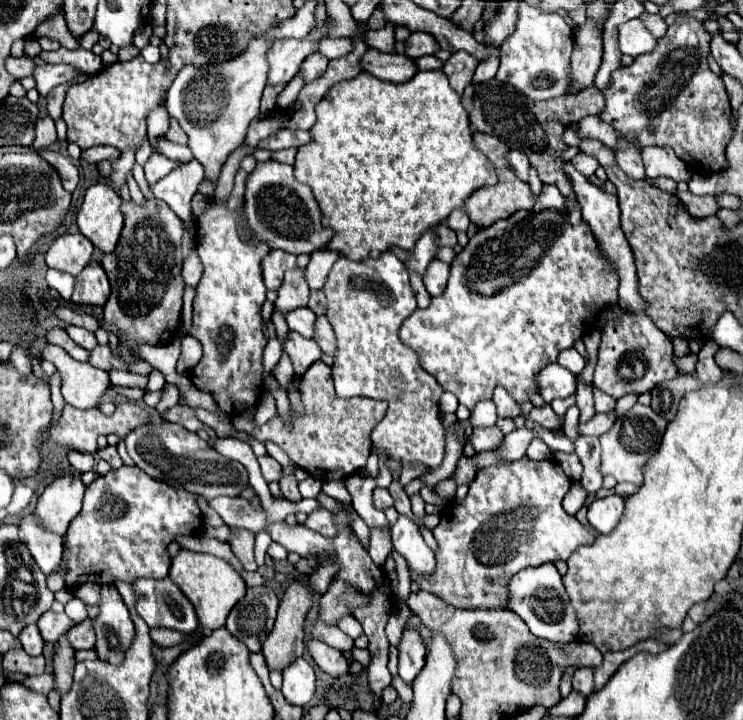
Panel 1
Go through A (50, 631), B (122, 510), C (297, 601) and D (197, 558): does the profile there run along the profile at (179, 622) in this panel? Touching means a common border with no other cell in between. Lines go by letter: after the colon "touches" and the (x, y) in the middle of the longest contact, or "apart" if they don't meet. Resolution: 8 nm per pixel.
A: apart
B: touches (148, 577)
C: apart
D: touches (186, 597)

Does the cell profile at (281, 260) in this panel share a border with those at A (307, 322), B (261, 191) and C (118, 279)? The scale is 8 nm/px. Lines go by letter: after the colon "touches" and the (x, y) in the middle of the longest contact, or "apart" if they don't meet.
A: apart
B: touches (285, 251)
C: apart

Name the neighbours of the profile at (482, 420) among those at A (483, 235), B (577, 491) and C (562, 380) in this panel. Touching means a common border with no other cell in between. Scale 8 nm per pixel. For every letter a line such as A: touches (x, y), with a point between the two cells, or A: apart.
A: touches (479, 401)
B: apart
C: apart

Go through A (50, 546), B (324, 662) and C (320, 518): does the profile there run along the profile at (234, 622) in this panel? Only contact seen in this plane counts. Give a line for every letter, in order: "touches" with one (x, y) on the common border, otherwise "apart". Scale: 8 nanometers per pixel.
A: apart
B: apart
C: apart

